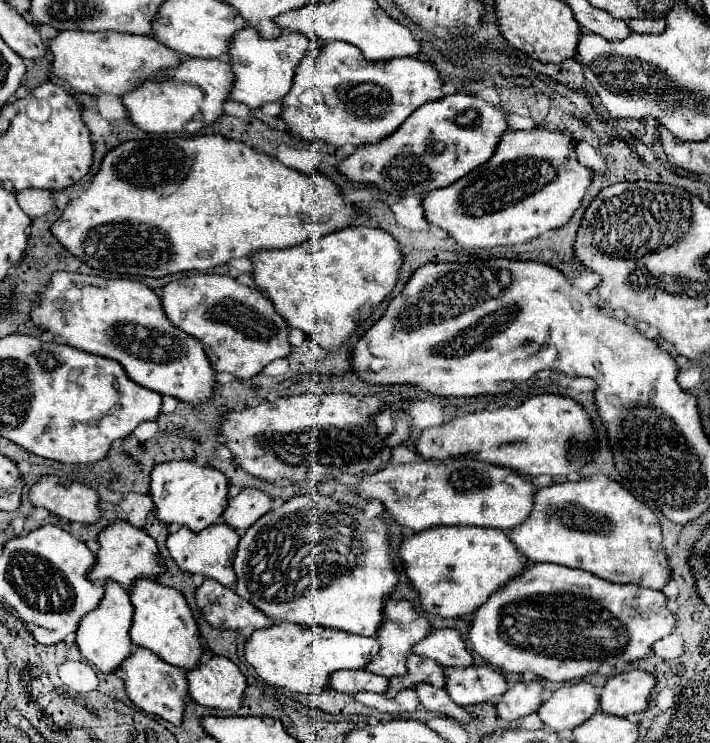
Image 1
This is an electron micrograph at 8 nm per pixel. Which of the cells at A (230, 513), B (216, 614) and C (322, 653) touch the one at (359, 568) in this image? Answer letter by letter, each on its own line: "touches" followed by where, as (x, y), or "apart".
A: touches (256, 521)
B: touches (253, 604)
C: touches (325, 627)

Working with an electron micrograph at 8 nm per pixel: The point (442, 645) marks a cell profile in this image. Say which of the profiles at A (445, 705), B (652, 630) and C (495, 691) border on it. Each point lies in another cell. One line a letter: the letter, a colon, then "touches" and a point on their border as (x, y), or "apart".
A: apart
B: touches (469, 646)
C: touches (458, 667)

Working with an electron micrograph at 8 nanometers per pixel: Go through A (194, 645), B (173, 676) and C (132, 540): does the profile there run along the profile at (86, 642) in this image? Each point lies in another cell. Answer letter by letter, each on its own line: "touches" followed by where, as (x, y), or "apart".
A: touches (132, 619)
B: touches (127, 658)
C: touches (117, 582)

